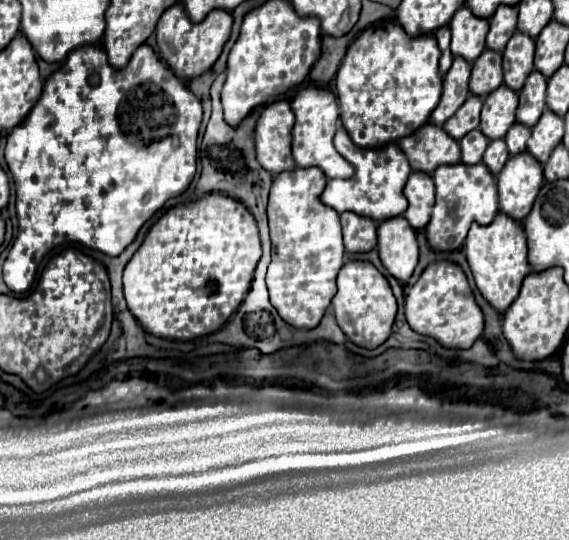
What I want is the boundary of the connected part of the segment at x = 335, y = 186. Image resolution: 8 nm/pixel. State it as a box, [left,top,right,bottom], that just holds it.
[321,127,411,221]

